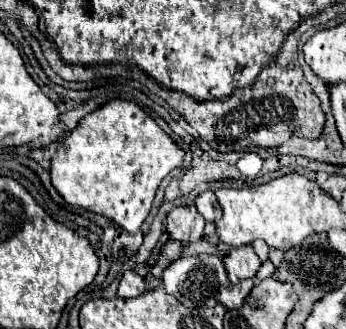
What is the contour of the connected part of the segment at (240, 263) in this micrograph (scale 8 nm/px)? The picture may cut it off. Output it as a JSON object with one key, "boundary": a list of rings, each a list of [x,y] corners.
{"boundary":[[[246,244],[242,248],[232,248],[222,260],[224,260],[230,282],[234,282],[234,284],[244,278],[254,278],[254,274],[258,272],[258,268],[262,264],[262,260],[256,256],[256,252],[250,244]]]}

